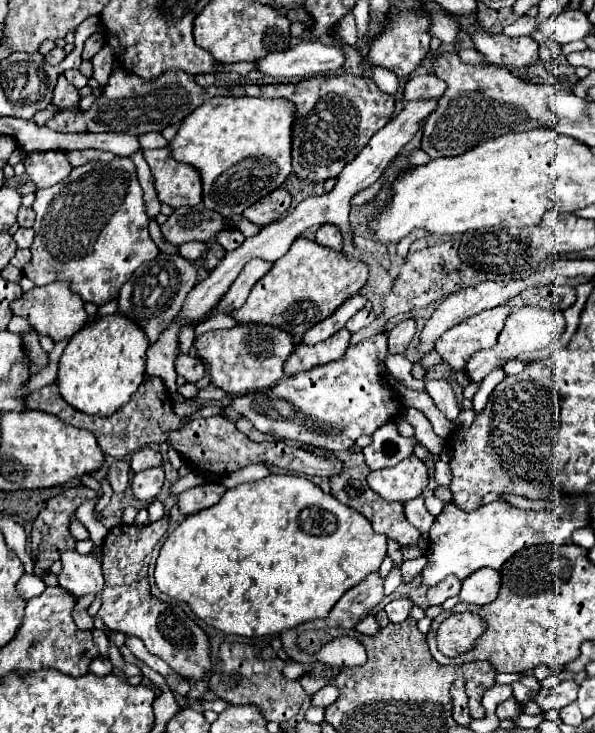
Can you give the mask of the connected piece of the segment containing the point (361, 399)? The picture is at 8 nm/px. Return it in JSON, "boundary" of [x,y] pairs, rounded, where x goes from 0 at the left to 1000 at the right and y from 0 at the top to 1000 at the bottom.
{"boundary":[[[639,453],[588,472],[582,486],[558,497],[474,516],[447,535],[393,543],[393,559],[403,568],[413,568],[437,589],[471,600],[501,600],[548,614],[585,614],[608,592],[625,592],[632,584],[676,565],[672,543],[639,510],[639,497],[649,491],[649,483],[652,458],[649,453]]]}

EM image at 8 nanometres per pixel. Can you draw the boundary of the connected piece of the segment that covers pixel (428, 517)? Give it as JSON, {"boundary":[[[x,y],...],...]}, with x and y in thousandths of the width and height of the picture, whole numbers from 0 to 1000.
{"boundary":[[[709,677],[679,685],[679,701],[682,701],[686,712],[696,715],[709,729],[716,729],[716,726],[723,723],[726,712],[729,712],[729,704],[716,696],[716,690],[713,690],[713,679],[709,679]]]}

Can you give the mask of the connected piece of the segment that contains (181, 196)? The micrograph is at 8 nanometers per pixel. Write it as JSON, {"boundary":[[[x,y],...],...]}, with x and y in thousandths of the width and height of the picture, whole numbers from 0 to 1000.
{"boundary":[[[282,202],[239,205],[239,210],[259,240],[259,256],[269,278],[299,284],[339,276],[339,246],[323,226],[296,221]]]}

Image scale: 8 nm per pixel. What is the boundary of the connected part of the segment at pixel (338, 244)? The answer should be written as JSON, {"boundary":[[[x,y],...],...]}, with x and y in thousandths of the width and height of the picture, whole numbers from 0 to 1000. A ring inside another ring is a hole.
{"boundary":[[[545,306],[534,311],[531,317],[531,330],[545,333],[545,336],[558,336],[561,341],[575,341],[575,319],[565,308],[558,306]]]}

